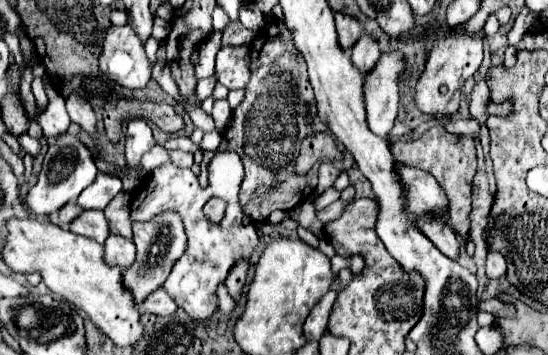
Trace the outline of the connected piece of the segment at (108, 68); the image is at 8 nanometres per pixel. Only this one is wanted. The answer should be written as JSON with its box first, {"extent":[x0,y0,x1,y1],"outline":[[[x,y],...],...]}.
{"extent":[99,26,151,88],"outline":[[[111,26],[99,54],[101,72],[123,88],[145,88],[151,78],[151,64],[143,42],[131,26]]]}

